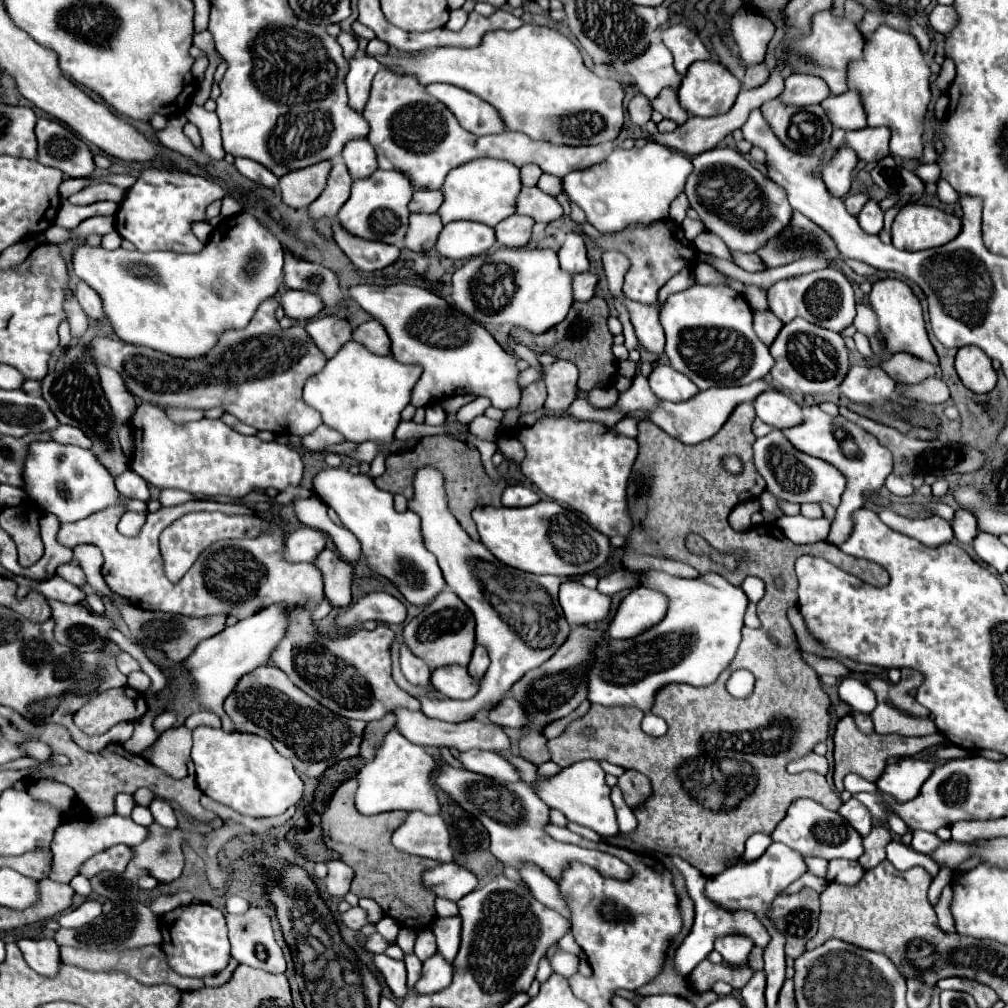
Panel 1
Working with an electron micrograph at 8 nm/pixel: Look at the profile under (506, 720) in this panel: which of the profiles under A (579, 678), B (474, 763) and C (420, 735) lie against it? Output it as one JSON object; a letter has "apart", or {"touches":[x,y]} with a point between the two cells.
{"A":{"touches":[520,706]},"B":"apart","C":{"touches":[495,724]}}

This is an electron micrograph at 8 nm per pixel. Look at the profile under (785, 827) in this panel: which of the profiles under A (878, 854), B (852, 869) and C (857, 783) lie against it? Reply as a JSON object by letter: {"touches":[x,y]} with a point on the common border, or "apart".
{"A":{"touches":[863,850]},"B":{"touches":[843,859]},"C":"apart"}

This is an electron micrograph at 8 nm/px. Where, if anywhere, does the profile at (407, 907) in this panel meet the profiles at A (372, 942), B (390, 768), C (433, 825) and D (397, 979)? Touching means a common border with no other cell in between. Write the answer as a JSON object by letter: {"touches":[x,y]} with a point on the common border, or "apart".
{"A":"apart","B":{"touches":[371,814]},"C":{"touches":[405,852]},"D":"apart"}

